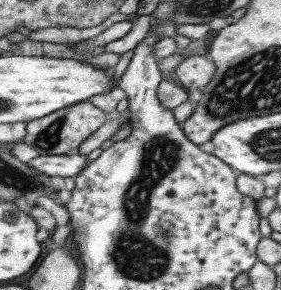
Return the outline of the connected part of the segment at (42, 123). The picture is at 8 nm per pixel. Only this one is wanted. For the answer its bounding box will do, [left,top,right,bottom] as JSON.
[22,101,108,155]

